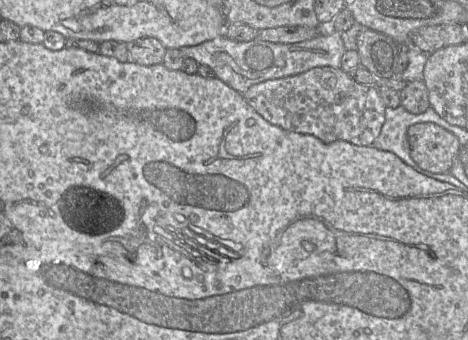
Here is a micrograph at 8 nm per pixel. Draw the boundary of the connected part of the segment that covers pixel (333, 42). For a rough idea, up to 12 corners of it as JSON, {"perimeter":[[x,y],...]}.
{"perimeter":[[367,28],[318,36],[292,44],[223,33],[185,58],[210,67],[243,95],[267,80],[315,67],[341,68]]}

